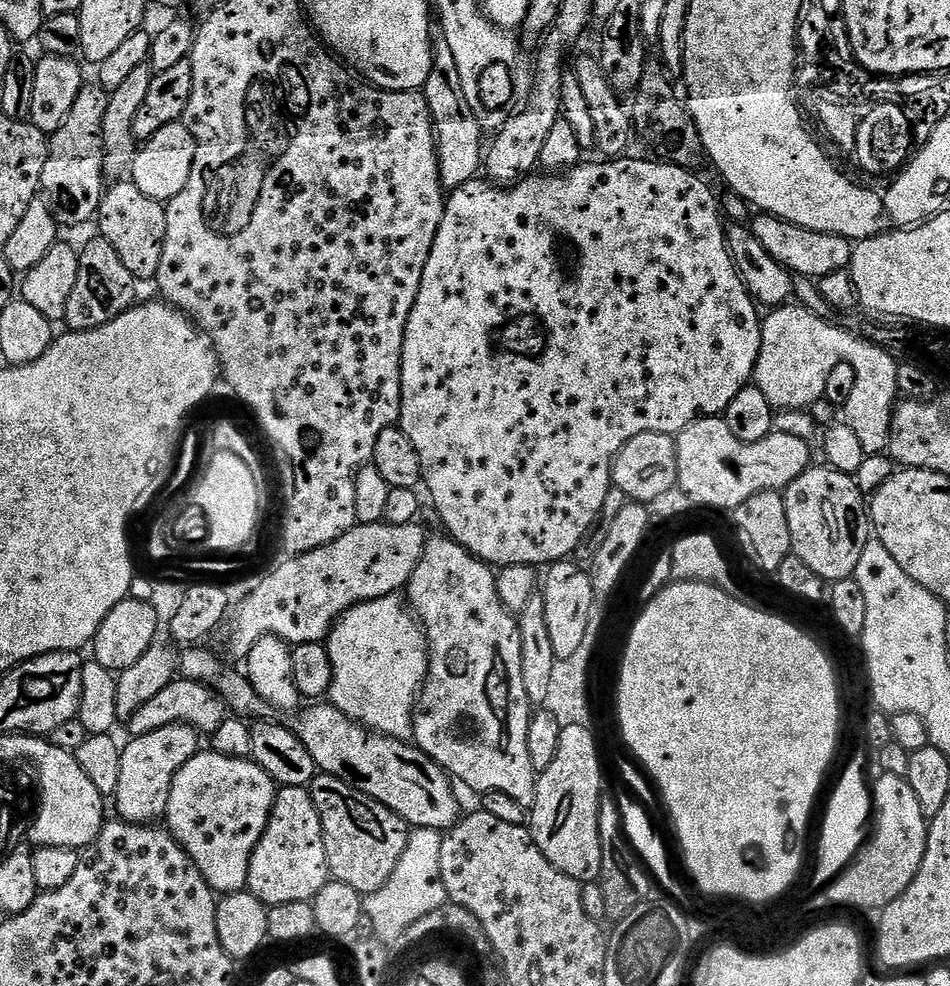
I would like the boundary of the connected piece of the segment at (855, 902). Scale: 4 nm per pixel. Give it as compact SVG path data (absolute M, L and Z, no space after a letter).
M877 775L874 783L871 785L872 801L879 807L880 829L876 839L871 839L870 853L857 868L852 868L852 872L840 880L838 890L832 892L832 901L837 906L849 904L852 908L876 908L883 910L890 902L894 902L914 882L914 878L920 873L922 858L928 849L928 825L929 817L924 815L922 806L918 804L918 797L914 790L910 790L907 779L902 776Z

